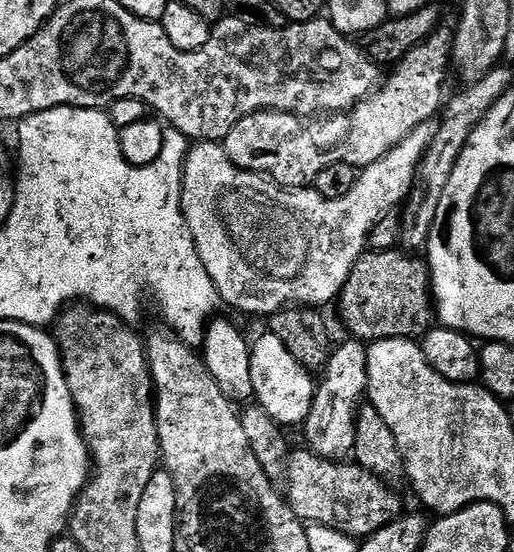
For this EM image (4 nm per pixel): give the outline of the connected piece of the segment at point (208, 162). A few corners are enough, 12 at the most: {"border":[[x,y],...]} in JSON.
{"border":[[415,128],[347,196],[279,186],[194,141],[181,207],[222,303],[341,297],[408,199]]}

